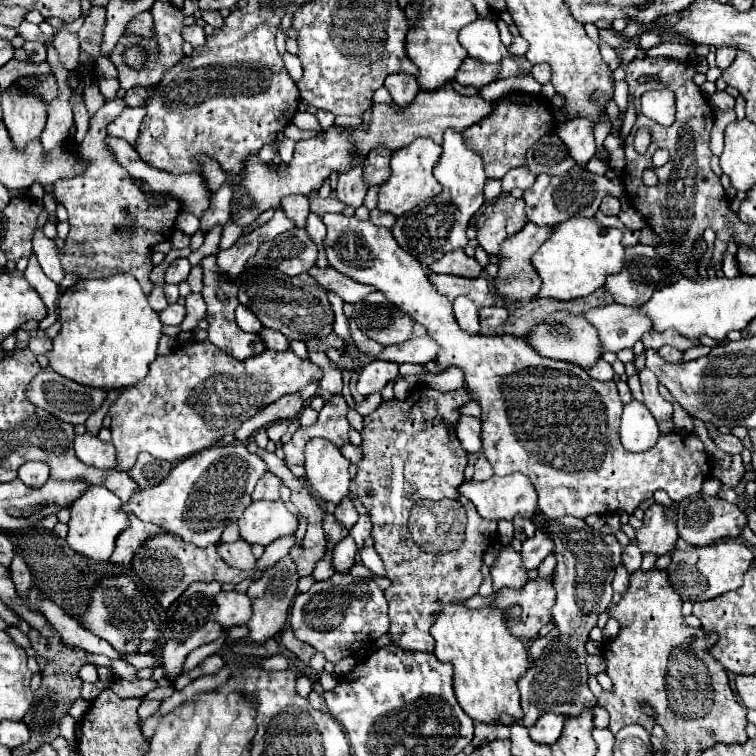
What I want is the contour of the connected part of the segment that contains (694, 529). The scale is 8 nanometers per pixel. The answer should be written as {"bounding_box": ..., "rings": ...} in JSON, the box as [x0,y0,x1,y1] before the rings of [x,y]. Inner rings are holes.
{"bounding_box":[677,494,747,546],"rings":[[[695,494],[689,498],[683,498],[679,502],[679,520],[677,520],[677,530],[679,536],[687,544],[697,544],[697,546],[707,546],[713,544],[715,540],[723,538],[739,538],[741,530],[747,526],[747,516],[741,512],[735,504],[729,504],[717,496],[707,496],[707,494]]]}

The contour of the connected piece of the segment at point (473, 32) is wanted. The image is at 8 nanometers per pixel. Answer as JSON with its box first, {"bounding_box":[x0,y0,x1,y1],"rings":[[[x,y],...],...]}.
{"bounding_box":[459,20,511,64],"rings":[[[475,20],[459,32],[461,46],[471,58],[487,64],[497,64],[505,56],[511,56],[507,46],[499,40],[499,30],[493,20]]]}

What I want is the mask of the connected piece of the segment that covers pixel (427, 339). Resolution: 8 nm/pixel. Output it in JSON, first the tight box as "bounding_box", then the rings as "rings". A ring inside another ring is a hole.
{"bounding_box":[377,336,439,364],"rings":[[[421,336],[421,338],[413,338],[409,342],[397,344],[397,346],[387,346],[383,350],[383,354],[379,354],[377,358],[381,360],[389,360],[389,362],[397,362],[397,364],[425,364],[429,360],[433,360],[439,354],[439,344],[429,336]]]}

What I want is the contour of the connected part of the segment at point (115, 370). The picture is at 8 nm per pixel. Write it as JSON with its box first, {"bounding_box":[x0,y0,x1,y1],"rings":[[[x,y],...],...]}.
{"bounding_box":[47,274,163,390],"rings":[[[131,274],[79,280],[75,286],[67,288],[59,298],[59,320],[63,328],[53,340],[53,350],[47,354],[51,368],[79,384],[105,390],[131,386],[133,382],[145,378],[149,364],[157,358],[157,344],[163,336],[163,322],[159,318],[159,312],[149,306],[149,298],[145,296],[137,278],[133,278]]]}

